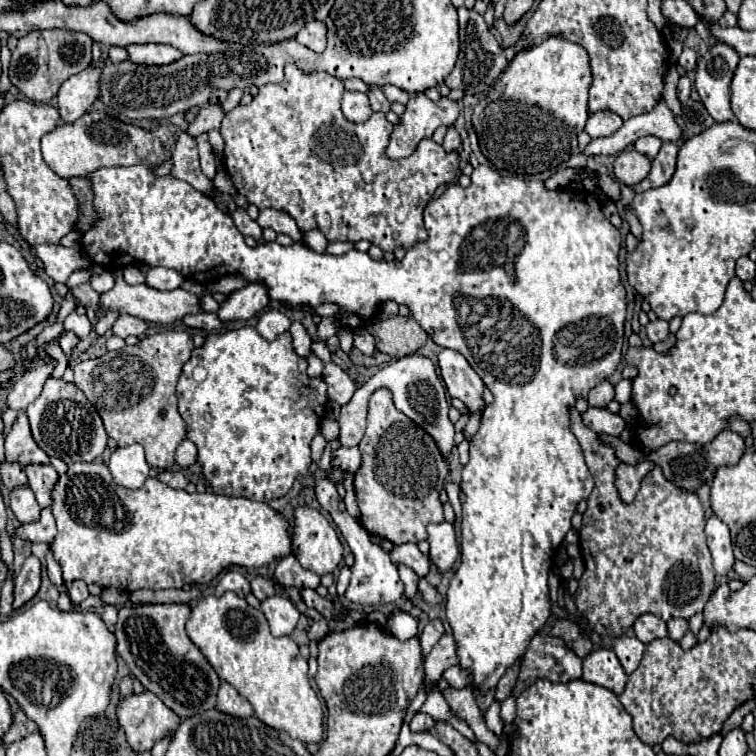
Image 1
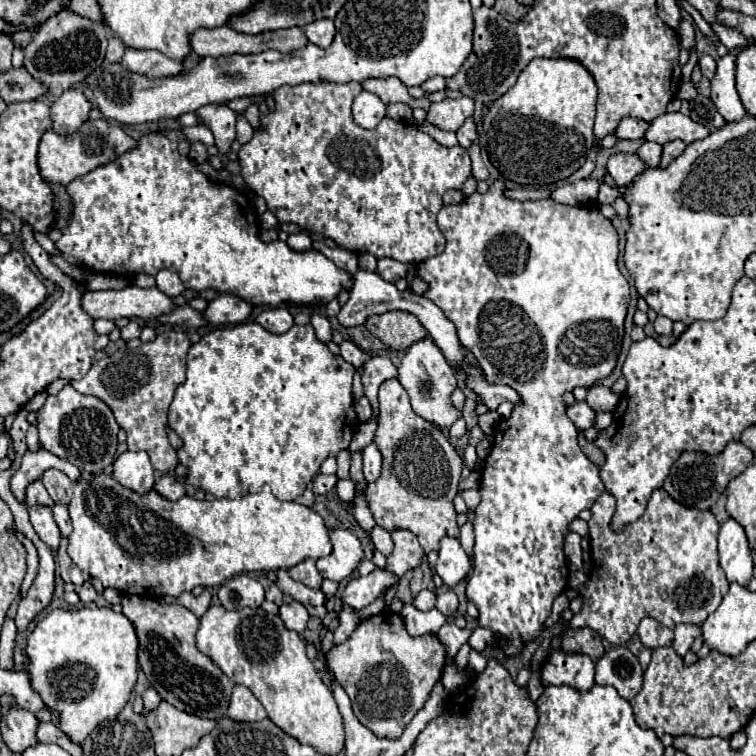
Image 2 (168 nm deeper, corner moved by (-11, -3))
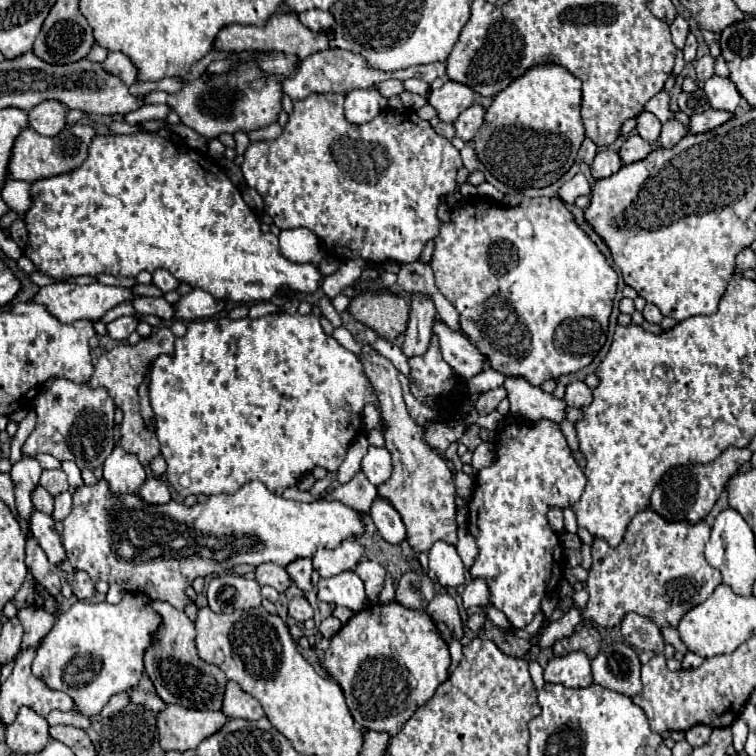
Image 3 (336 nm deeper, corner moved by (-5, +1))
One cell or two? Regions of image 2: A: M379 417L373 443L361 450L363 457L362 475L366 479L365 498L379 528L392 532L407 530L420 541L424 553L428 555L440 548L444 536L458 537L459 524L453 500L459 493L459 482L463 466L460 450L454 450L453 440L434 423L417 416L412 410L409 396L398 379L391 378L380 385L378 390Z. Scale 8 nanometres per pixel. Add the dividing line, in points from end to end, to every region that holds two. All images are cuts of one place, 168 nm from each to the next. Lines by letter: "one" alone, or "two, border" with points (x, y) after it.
A: two, border (372, 443), (380, 452), (381, 466), (376, 479), (367, 483)

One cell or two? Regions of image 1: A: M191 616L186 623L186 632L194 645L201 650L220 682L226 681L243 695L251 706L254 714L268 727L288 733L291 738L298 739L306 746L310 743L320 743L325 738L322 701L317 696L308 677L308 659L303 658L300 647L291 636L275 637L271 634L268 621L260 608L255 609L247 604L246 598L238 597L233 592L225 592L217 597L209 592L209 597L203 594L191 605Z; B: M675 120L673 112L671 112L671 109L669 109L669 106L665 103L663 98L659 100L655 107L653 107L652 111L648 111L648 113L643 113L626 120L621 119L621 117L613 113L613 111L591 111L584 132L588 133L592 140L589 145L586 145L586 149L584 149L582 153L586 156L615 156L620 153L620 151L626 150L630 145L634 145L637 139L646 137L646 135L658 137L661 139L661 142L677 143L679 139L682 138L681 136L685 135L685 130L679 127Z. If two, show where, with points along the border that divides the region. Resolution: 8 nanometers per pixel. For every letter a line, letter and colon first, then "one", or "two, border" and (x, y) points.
A: one
B: two, border (624, 120), (608, 136), (599, 136), (592, 139)

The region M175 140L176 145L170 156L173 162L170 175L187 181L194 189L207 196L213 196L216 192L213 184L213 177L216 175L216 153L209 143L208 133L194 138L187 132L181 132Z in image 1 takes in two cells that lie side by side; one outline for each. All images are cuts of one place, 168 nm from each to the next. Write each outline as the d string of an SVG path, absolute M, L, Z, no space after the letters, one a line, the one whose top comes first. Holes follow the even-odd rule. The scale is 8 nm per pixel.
M181 132L175 140L176 145L170 156L173 162L170 175L187 181L194 189L207 196L213 196L216 192L215 186L213 180L206 177L201 169L196 138L190 137L187 132Z
M208 133L197 136L196 143L203 174L213 180L216 175L216 153L214 153L213 147L209 143Z

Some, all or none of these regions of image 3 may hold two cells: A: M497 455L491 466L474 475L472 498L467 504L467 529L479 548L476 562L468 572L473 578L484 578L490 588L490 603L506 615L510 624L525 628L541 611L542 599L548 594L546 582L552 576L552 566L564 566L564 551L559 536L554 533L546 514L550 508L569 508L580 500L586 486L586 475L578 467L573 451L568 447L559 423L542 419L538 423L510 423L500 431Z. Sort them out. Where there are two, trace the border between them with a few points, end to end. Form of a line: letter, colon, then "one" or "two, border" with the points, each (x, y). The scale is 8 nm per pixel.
A: one

